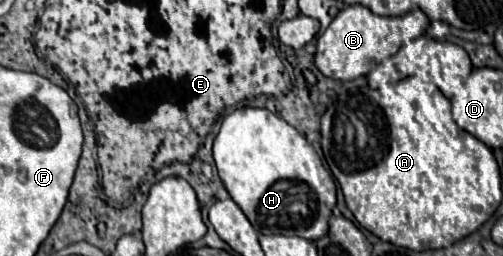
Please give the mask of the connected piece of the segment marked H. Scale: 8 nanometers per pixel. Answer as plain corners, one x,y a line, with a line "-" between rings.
238,108
228,114
214,140
214,162
232,200
260,234
286,234
318,240
328,230
328,218
336,204
336,184
310,142
286,120
262,108

